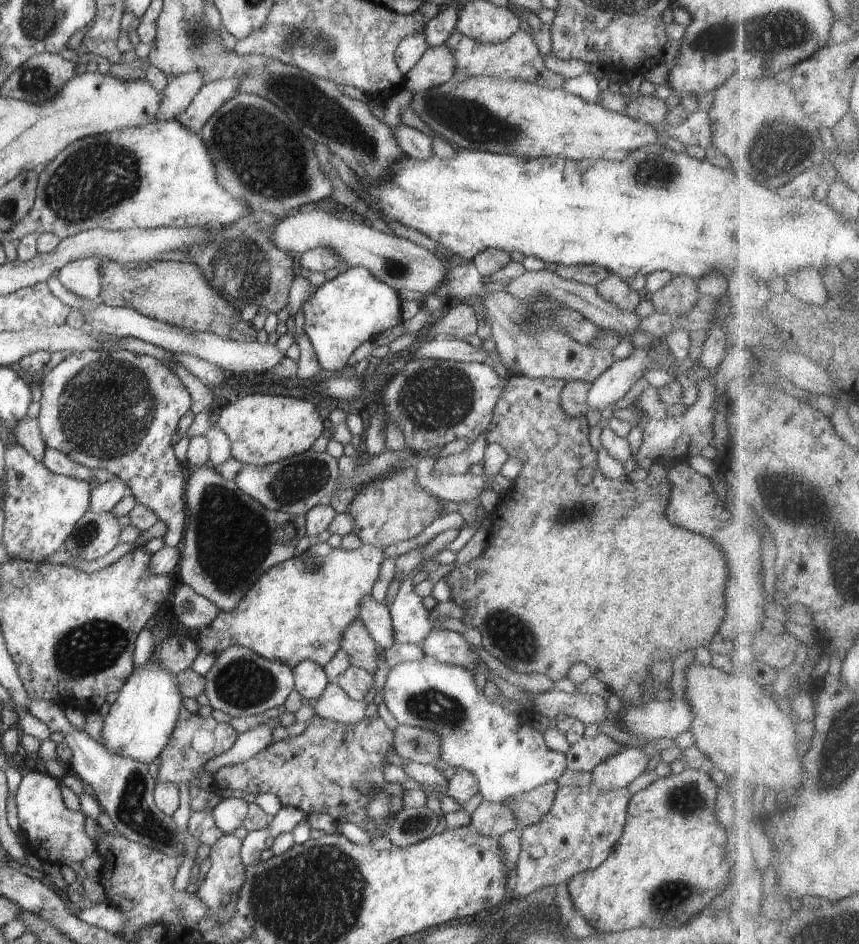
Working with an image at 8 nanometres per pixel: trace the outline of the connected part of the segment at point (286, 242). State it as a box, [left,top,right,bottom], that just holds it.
[270,205,449,295]

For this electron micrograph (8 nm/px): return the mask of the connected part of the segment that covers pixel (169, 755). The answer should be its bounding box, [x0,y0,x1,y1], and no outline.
[156,713,238,785]

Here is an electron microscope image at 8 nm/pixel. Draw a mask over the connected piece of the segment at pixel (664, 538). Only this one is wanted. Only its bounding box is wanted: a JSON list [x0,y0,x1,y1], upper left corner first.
[444,375,728,708]

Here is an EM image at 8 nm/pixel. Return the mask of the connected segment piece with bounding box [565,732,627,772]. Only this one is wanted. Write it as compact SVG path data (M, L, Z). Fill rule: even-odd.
M600 732L594 738L582 737L582 740L571 744L569 750L565 753L567 770L592 772L600 762L608 757L620 754L626 749L626 744L624 746L603 732Z

